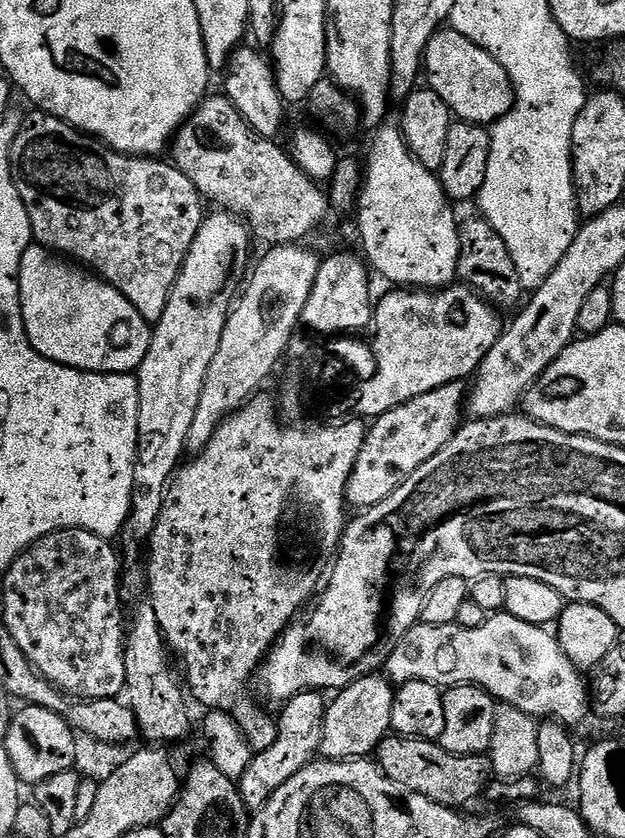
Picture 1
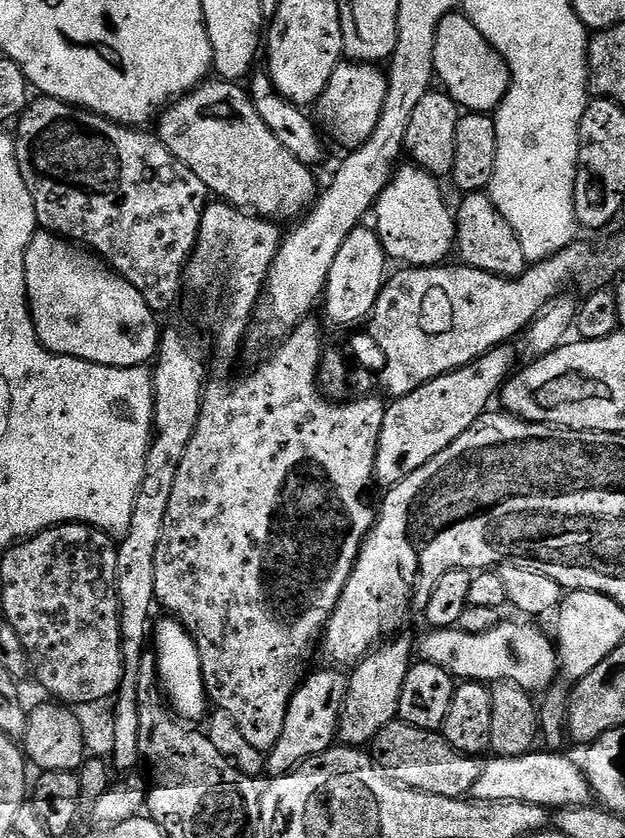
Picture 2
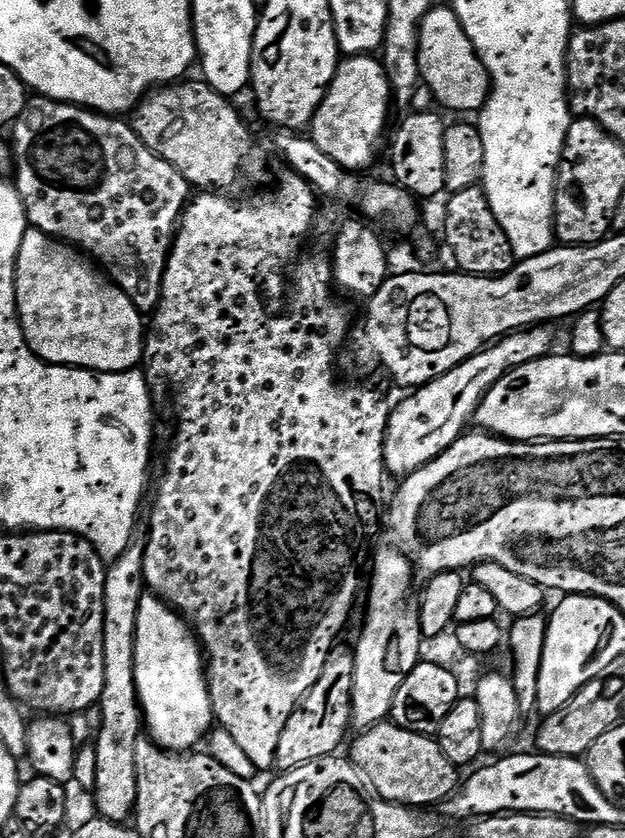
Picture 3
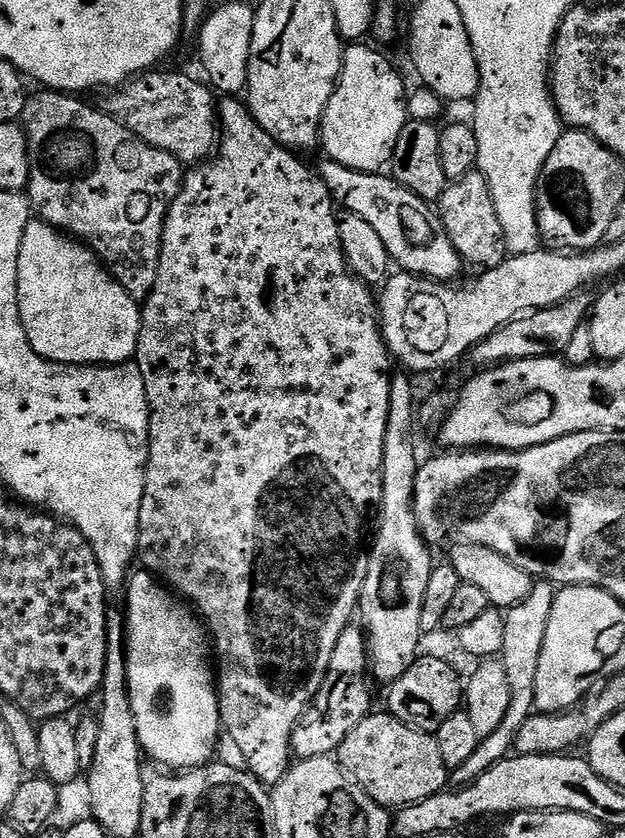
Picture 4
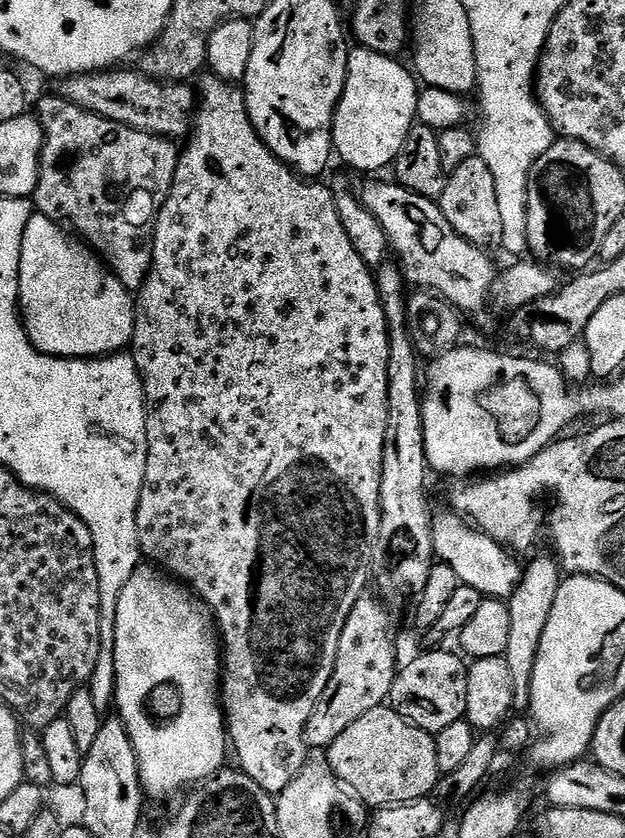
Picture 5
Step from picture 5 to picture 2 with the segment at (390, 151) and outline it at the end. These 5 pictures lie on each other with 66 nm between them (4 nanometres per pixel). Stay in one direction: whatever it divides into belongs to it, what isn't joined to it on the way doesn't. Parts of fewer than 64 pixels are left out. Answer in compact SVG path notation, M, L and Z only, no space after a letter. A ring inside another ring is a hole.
M340 64L332 72L330 82L324 87L312 110L319 133L341 152L361 148L377 128L383 104L384 76L374 66Z

